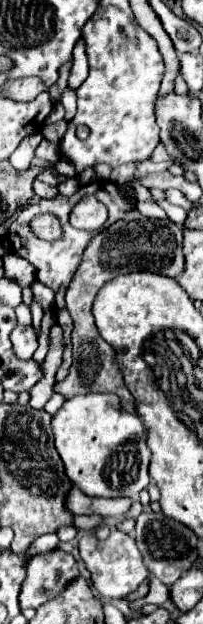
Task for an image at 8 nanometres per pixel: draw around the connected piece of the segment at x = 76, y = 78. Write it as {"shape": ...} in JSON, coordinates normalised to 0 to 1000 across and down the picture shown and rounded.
{"shape":[[[399,61],[360,80],[360,109],[340,122],[340,138],[379,144],[379,138],[429,125],[429,112],[438,112],[438,103],[429,103],[429,87],[419,87],[419,71]]]}

